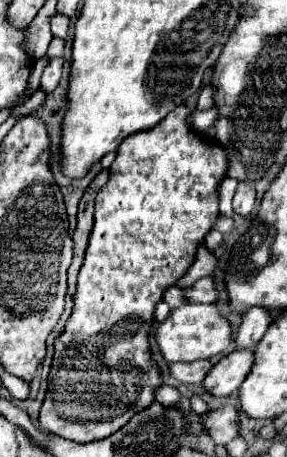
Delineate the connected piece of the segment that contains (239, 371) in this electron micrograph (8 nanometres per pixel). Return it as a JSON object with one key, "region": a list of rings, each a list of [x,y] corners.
{"region":[[[232,351],[212,367],[204,379],[204,387],[216,397],[234,395],[246,379],[246,373],[250,373],[250,365],[254,365],[254,351]]]}

